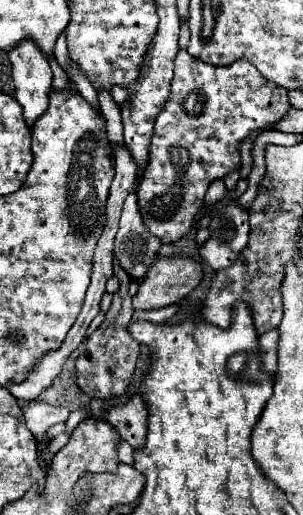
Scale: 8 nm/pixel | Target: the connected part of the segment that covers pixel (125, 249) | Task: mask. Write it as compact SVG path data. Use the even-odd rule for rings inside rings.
M133 188L133 192L125 198L125 204L123 204L121 226L115 236L115 256L121 268L133 280L141 280L147 268L155 262L159 248L161 248L161 242L153 234L149 234L147 228L141 224L135 188Z

